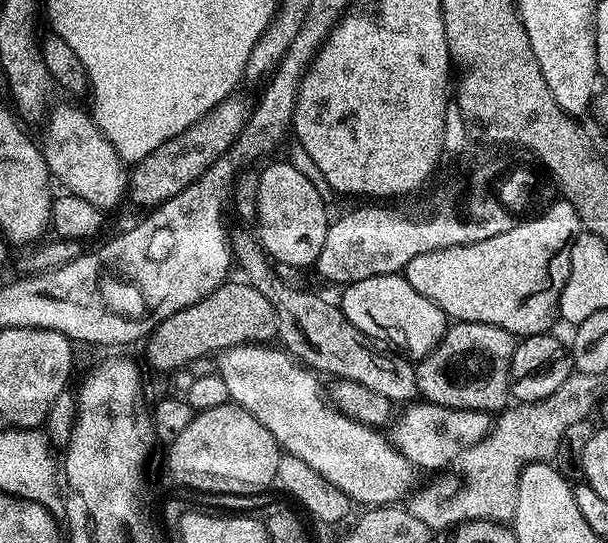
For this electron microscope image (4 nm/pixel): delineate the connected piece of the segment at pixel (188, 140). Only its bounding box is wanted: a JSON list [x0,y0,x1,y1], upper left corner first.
[129,99,251,210]

